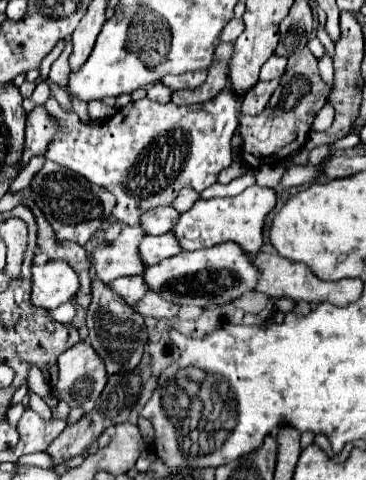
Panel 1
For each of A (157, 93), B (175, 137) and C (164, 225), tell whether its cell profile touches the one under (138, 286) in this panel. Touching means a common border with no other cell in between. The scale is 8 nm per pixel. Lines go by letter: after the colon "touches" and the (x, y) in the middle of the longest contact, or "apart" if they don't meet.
A: apart
B: apart
C: apart

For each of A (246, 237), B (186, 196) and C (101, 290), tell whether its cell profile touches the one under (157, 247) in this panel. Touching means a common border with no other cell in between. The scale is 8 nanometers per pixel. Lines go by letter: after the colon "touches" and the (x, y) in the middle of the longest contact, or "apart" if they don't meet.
A: touches (177, 240)
B: apart
C: apart

